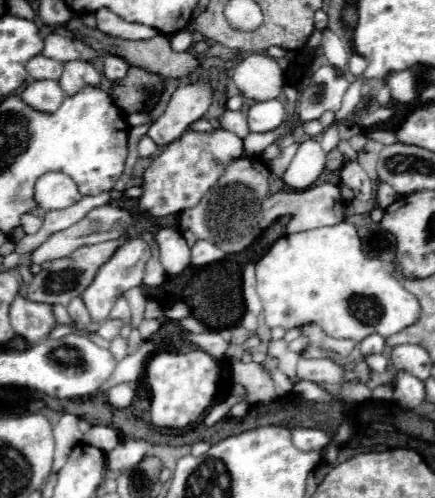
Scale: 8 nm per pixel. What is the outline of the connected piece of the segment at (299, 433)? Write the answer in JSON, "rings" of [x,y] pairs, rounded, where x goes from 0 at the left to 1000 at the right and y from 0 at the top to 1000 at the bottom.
{"rings":[[[680,859],[671,863],[671,888],[680,900],[708,904],[740,904],[749,888],[749,871],[736,859]]]}

